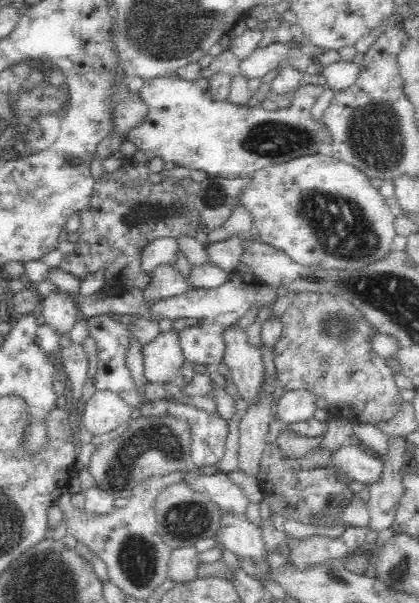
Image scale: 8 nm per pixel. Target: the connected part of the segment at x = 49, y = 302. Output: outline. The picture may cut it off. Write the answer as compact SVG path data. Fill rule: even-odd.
M51 291L47 297L41 296L41 317L59 335L69 334L69 329L80 319L78 307L71 295L61 291Z

